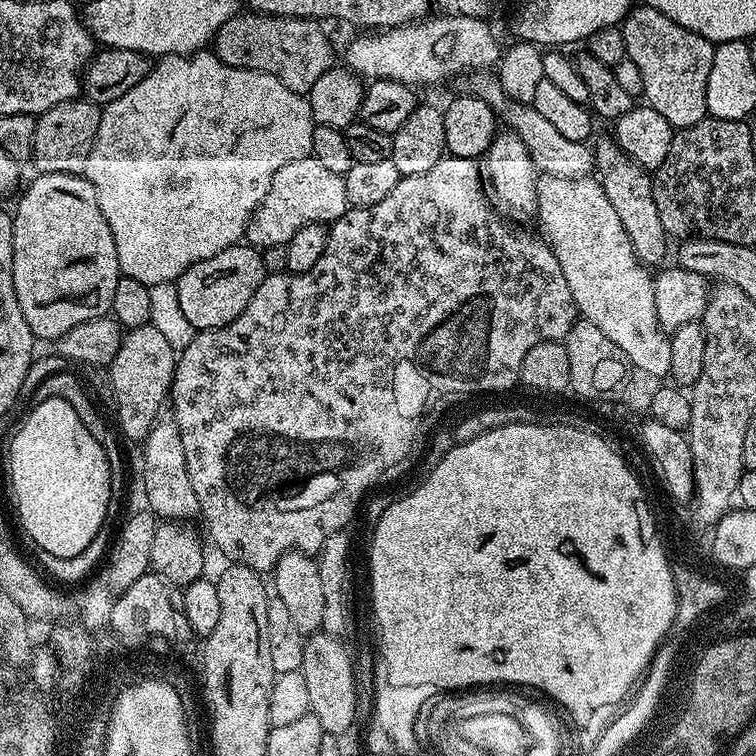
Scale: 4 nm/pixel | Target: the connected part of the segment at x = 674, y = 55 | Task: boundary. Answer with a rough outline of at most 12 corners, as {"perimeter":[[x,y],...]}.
{"perimeter":[[666,14],[624,17],[643,99],[673,129],[708,116],[716,44]]}

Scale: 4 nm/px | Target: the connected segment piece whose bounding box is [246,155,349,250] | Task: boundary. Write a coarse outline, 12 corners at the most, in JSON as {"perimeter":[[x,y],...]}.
{"perimeter":[[310,155],[282,166],[246,240],[287,246],[348,209],[344,177]]}

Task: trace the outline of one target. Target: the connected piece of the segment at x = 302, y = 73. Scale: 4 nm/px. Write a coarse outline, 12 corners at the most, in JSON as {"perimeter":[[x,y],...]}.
{"perimeter":[[237,14],[216,31],[226,66],[311,93],[333,67],[325,25]]}

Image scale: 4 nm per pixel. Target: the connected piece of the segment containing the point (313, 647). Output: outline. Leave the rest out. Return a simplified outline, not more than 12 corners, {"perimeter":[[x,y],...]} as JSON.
{"perimeter":[[326,631],[304,641],[308,711],[329,736],[358,719],[356,666]]}

